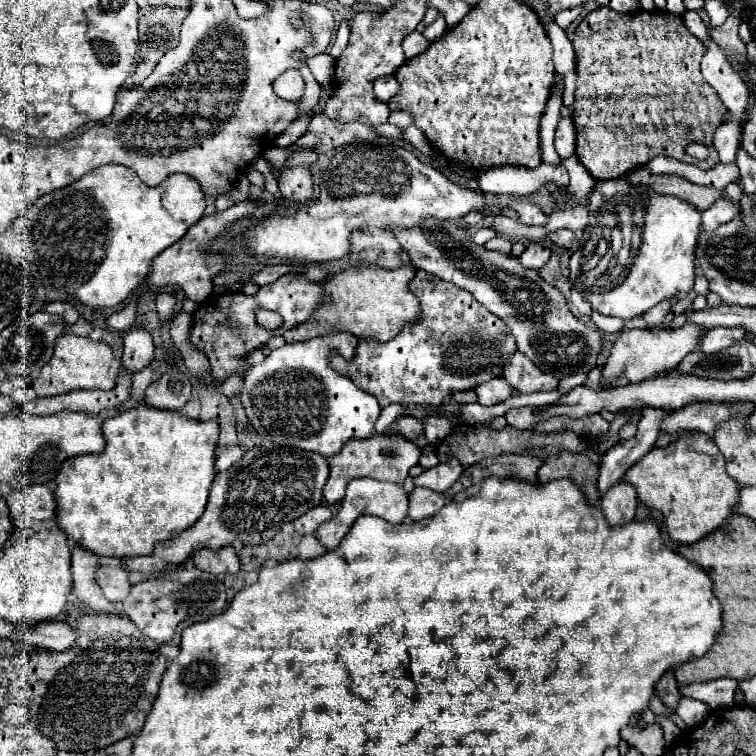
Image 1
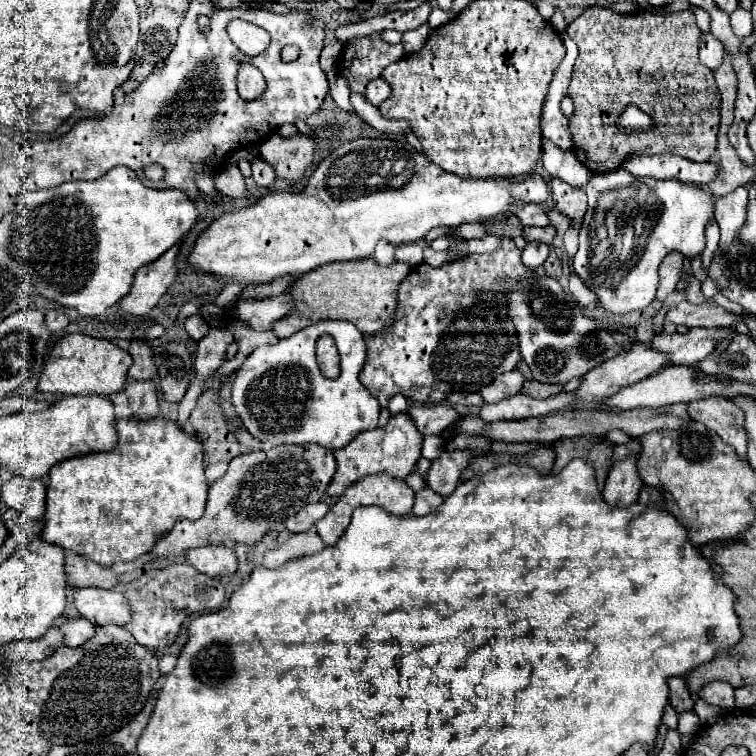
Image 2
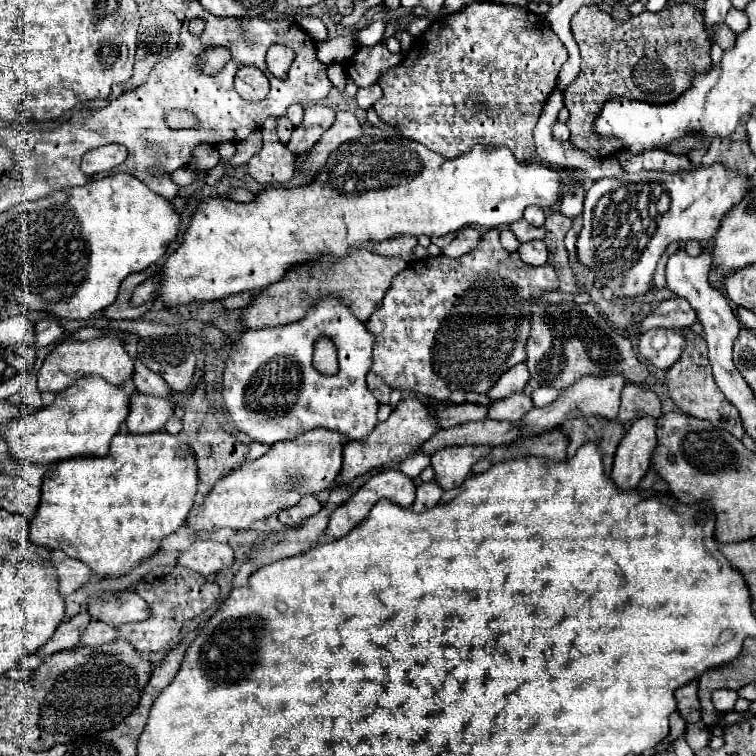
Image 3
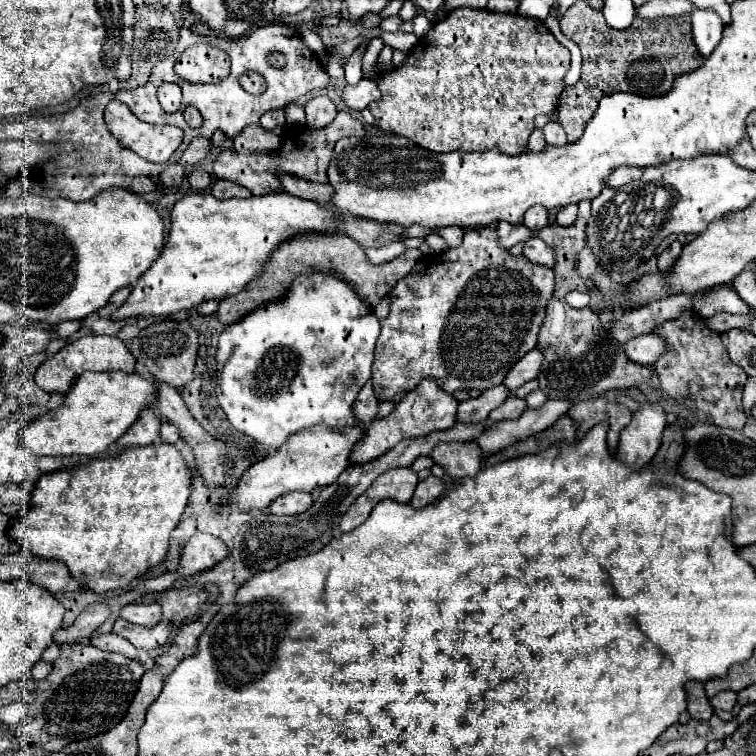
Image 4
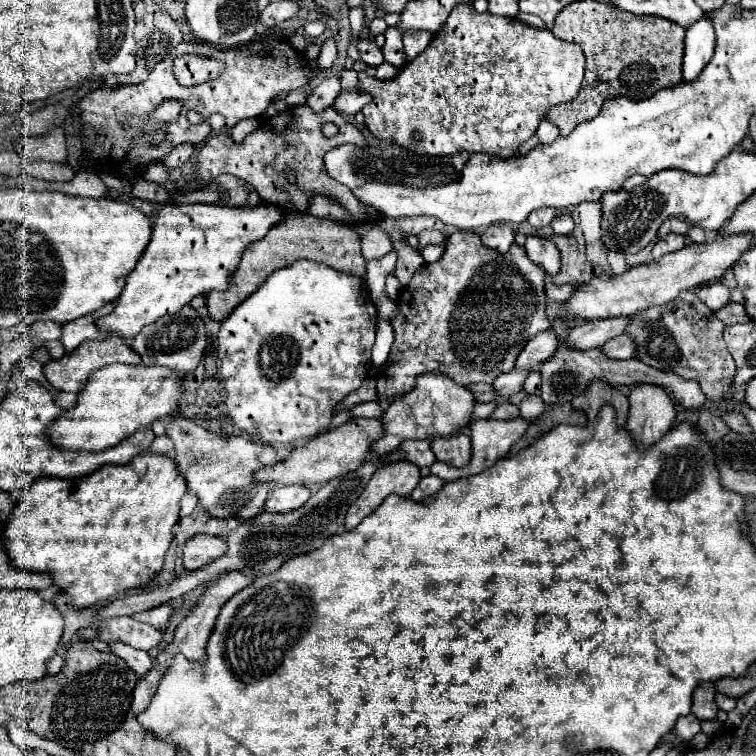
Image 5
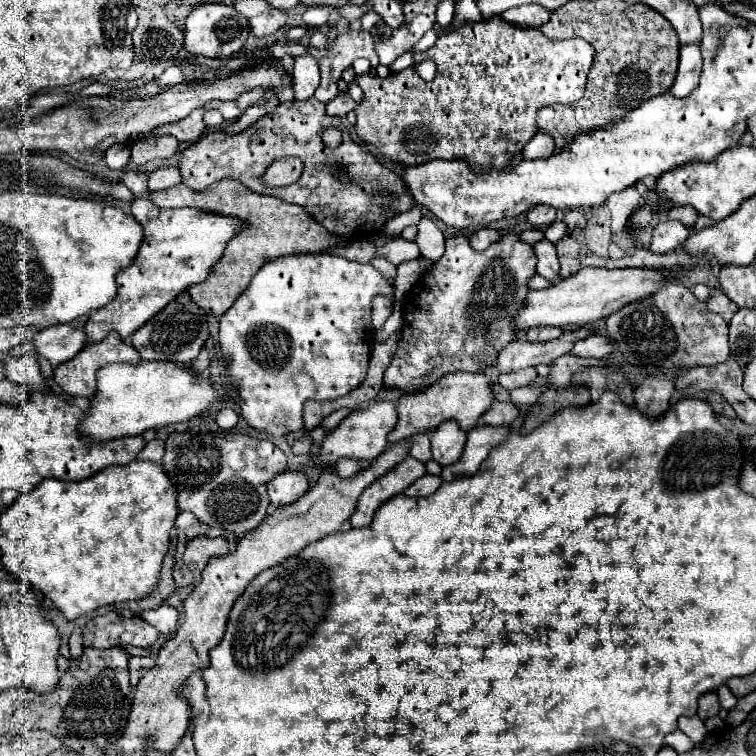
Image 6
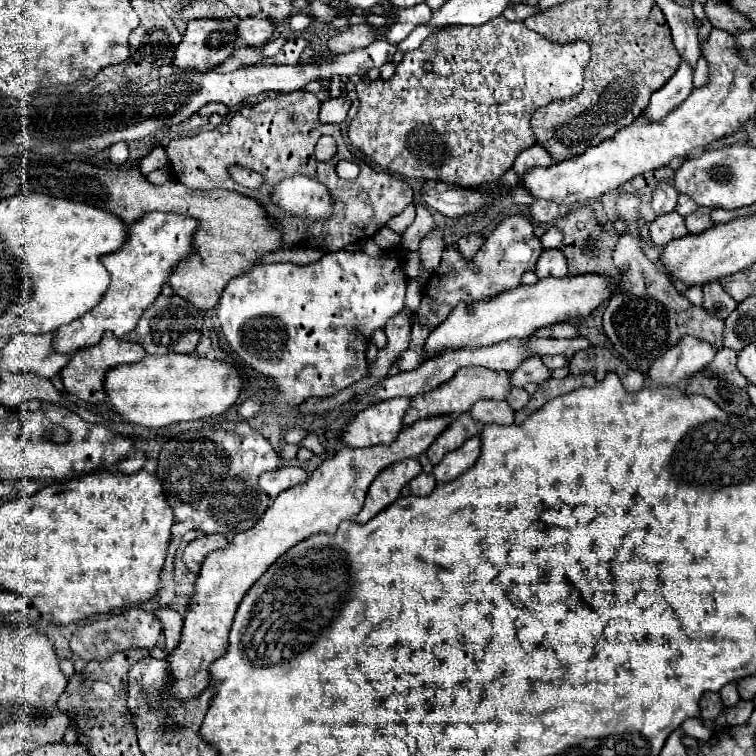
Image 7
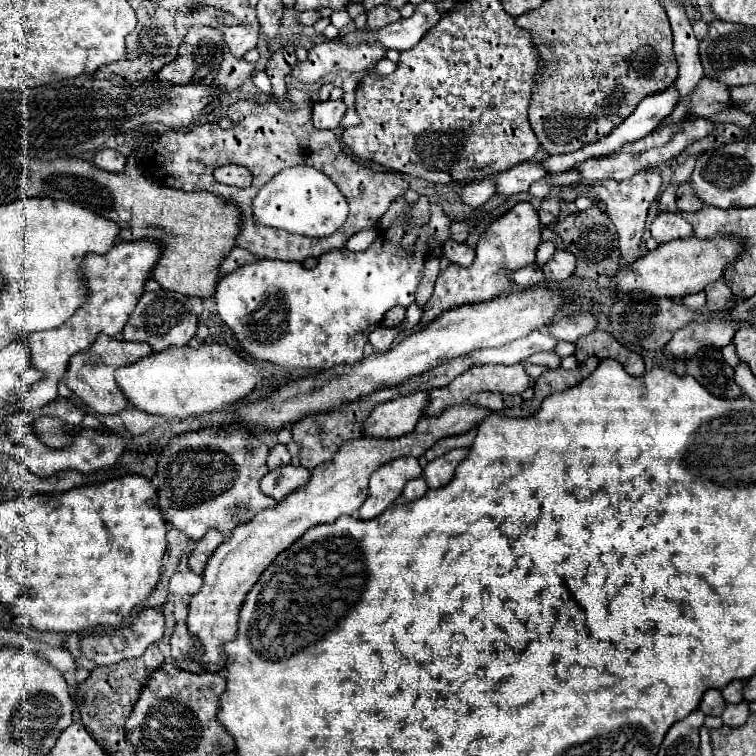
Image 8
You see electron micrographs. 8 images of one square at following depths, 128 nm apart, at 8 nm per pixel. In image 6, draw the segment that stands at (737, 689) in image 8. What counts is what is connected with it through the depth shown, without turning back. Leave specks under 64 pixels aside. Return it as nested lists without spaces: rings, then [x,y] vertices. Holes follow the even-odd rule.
[[[726,684],[718,688],[718,696],[720,696],[720,706],[722,706],[724,710],[732,710],[732,706],[736,706],[736,702],[738,702],[736,696],[728,690]]]

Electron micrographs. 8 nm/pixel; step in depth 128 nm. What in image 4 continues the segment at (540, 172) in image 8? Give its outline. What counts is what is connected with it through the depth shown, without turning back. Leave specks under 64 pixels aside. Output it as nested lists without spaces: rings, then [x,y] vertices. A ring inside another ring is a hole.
[[[548,122],[544,126],[544,136],[548,144],[566,144],[566,132],[558,122]]]

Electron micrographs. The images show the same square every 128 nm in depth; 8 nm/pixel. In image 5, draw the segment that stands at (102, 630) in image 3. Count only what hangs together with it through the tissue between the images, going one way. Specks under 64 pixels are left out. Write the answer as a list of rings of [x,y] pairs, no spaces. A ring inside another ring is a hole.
[[[112,642],[110,646],[114,648],[114,654],[116,654],[116,656],[120,656],[122,660],[126,660],[128,668],[132,668],[132,672],[134,672],[138,678],[144,676],[144,674],[152,668],[152,658],[148,656],[148,652],[136,650],[136,648],[132,648],[132,646],[128,646],[128,644],[122,644],[122,642]]]

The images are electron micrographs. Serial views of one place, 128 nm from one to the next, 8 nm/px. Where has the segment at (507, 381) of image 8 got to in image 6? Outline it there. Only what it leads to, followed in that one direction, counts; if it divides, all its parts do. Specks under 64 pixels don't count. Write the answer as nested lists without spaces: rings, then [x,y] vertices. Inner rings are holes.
[[[454,372],[454,374],[446,374],[444,378],[440,378],[438,382],[434,382],[432,386],[416,392],[416,394],[404,394],[398,404],[398,422],[394,426],[394,430],[390,432],[390,442],[398,442],[404,440],[408,436],[414,436],[418,432],[426,432],[426,430],[434,430],[438,428],[444,420],[458,420],[460,426],[464,430],[474,428],[476,420],[484,414],[484,410],[488,410],[488,406],[492,406],[494,402],[494,392],[492,392],[492,380],[488,378],[486,372]]]

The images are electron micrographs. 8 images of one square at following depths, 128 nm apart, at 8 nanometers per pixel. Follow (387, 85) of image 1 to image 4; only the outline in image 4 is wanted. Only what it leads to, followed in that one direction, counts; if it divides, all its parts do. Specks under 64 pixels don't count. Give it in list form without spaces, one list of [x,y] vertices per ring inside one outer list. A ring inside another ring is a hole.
[[[362,78],[358,84],[350,86],[346,84],[344,88],[344,94],[342,94],[342,100],[344,104],[350,108],[350,110],[364,110],[370,102],[378,100],[380,98],[380,90],[376,86],[374,80],[368,80],[368,78]]]

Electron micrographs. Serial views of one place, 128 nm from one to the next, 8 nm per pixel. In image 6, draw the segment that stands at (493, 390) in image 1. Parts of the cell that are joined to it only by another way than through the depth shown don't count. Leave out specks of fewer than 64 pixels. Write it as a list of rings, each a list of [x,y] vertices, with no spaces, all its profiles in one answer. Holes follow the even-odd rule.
[[[538,326],[538,328],[532,328],[532,330],[526,330],[526,340],[546,342],[546,340],[560,338],[560,334],[564,334],[562,328],[556,328],[556,326]]]

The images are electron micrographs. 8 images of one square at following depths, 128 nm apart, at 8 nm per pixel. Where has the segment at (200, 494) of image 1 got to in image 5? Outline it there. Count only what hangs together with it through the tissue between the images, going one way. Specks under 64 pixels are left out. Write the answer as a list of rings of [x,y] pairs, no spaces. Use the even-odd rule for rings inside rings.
[[[140,454],[136,456],[130,464],[126,466],[114,466],[114,464],[106,464],[100,470],[92,472],[86,478],[80,480],[60,480],[60,478],[38,478],[26,492],[23,492],[14,510],[4,518],[4,528],[2,528],[2,544],[6,548],[6,554],[10,558],[10,562],[22,570],[28,572],[48,572],[52,576],[54,586],[58,586],[62,590],[62,594],[66,594],[72,602],[74,608],[90,608],[102,600],[108,598],[116,598],[128,590],[134,588],[142,588],[146,584],[152,582],[152,578],[160,572],[162,564],[164,564],[164,556],[166,550],[172,542],[172,526],[178,522],[178,512],[180,512],[180,498],[186,494],[186,480],[184,476],[178,472],[176,462],[168,456],[160,456],[160,454]]]

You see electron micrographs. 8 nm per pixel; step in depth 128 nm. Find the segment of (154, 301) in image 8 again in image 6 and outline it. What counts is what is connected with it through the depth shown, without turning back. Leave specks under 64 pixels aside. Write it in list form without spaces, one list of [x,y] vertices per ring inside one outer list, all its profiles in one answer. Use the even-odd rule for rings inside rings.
[[[170,302],[164,310],[160,310],[160,314],[156,314],[140,330],[136,330],[130,342],[140,352],[142,360],[168,360],[190,364],[198,356],[200,346],[206,342],[206,338],[208,338],[206,314],[194,302],[188,304]]]

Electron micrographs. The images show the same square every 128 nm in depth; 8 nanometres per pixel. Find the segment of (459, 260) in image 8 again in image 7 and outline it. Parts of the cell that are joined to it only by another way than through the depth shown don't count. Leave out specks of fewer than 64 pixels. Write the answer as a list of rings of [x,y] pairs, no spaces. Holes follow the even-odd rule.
[[[470,234],[470,236],[464,236],[458,240],[458,252],[466,258],[466,260],[472,260],[476,256],[476,252],[480,250],[480,246],[484,244],[484,238],[480,234]]]

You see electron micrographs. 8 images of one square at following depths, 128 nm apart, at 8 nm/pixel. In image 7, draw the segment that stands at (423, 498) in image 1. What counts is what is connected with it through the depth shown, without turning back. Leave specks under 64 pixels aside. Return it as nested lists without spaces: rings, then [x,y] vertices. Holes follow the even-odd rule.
[[[418,474],[412,482],[408,482],[408,494],[410,496],[428,496],[436,486],[436,480],[432,474]]]

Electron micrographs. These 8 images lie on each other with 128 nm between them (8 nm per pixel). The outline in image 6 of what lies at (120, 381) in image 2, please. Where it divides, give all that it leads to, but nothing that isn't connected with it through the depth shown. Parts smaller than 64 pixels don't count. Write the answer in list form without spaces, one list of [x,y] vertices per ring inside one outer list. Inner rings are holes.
[[[116,332],[108,334],[102,342],[90,342],[84,346],[84,350],[80,350],[80,354],[76,354],[72,360],[60,364],[54,368],[54,380],[56,384],[70,396],[84,396],[84,398],[94,398],[96,394],[96,372],[112,362],[120,362],[120,360],[128,360],[138,364],[140,362],[140,354],[132,344],[126,344]]]

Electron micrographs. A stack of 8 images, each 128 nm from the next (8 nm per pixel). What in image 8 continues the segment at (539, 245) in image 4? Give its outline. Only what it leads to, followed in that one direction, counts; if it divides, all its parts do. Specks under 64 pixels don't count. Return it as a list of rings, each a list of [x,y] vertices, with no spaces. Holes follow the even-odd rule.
[[[558,250],[548,264],[542,266],[544,278],[550,282],[562,282],[566,278],[570,278],[576,270],[576,258],[572,258],[572,254],[568,254],[568,250]]]

